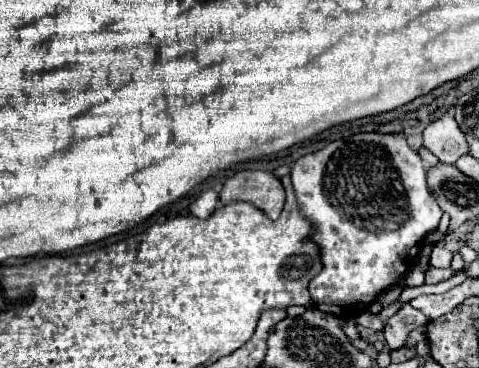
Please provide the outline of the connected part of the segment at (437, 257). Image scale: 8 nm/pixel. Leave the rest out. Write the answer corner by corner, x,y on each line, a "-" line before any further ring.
434,246
432,254
430,254
430,266
434,266
434,268
446,268
446,266
450,266
452,256
454,256
454,252
450,252
450,250
442,248
442,246

